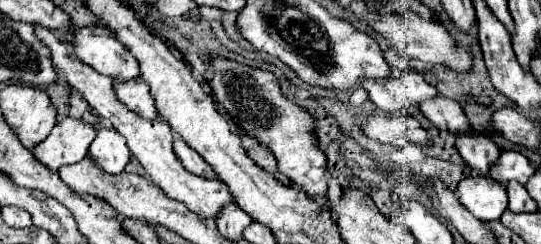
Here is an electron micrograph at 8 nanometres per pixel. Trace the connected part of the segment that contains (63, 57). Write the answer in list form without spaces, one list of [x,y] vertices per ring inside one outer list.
[[[33,25],[35,29],[35,35],[37,39],[49,47],[51,51],[51,59],[53,59],[53,65],[59,73],[63,73],[63,77],[67,79],[67,83],[91,105],[91,109],[103,117],[103,119],[109,119],[113,129],[117,129],[125,139],[127,139],[127,147],[131,149],[131,153],[139,159],[139,163],[145,167],[147,171],[147,177],[159,185],[167,197],[175,199],[175,201],[181,201],[185,203],[195,215],[199,215],[201,219],[217,219],[219,213],[229,205],[229,203],[235,203],[233,195],[229,193],[227,185],[219,179],[205,179],[205,177],[197,177],[193,173],[189,173],[181,161],[175,157],[175,151],[171,149],[173,147],[173,133],[171,133],[171,127],[167,125],[167,121],[163,119],[145,119],[145,117],[139,117],[137,113],[133,113],[131,109],[127,109],[113,93],[113,85],[111,85],[111,77],[107,75],[101,75],[97,73],[93,67],[81,63],[73,49],[59,41],[49,29],[41,27],[41,25]]]

